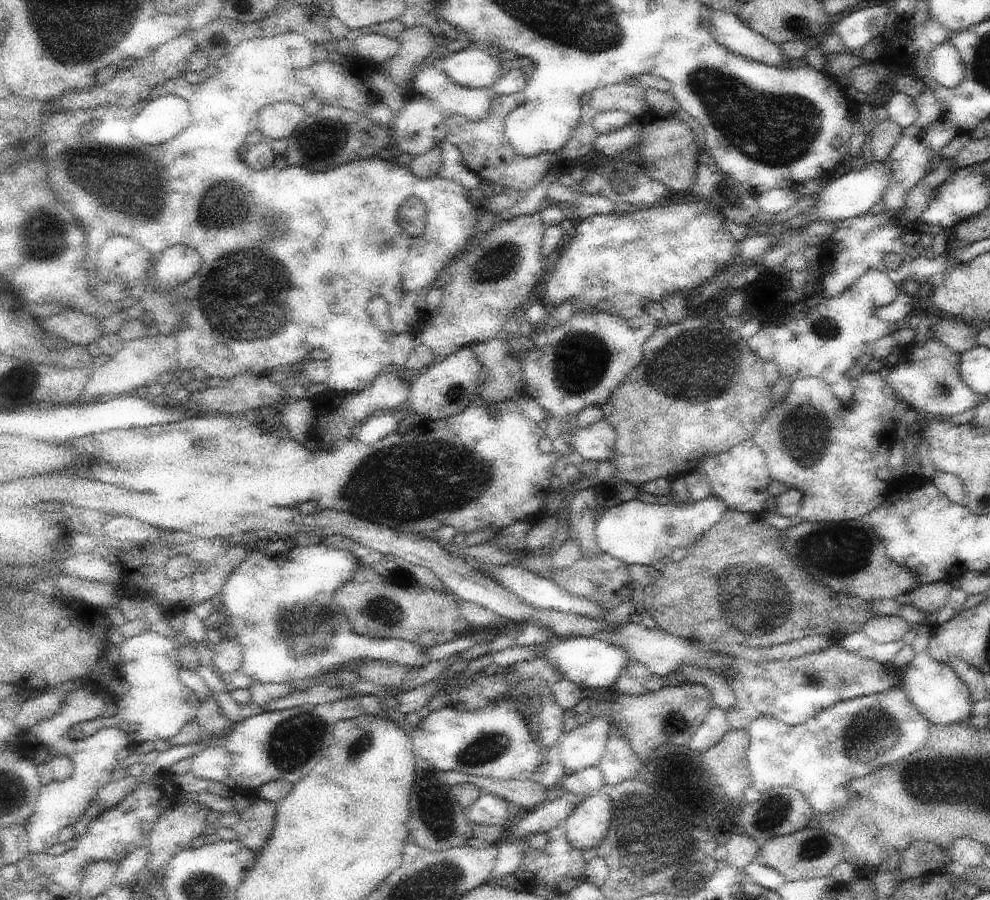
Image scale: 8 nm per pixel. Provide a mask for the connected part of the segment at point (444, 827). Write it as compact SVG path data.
M424 758L415 760L415 778L410 796L410 834L418 846L424 850L442 852L455 846L466 846L466 840L474 837L474 828L468 820L464 808L451 792L451 786L444 778L445 771L436 770L431 762Z

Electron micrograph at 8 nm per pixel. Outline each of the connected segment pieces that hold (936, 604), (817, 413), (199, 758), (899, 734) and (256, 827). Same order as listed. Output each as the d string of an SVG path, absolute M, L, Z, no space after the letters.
M944 581L915 586L909 591L911 605L925 613L938 612L942 606L949 604L952 585Z
M864 370L858 378L852 404L842 406L834 388L820 377L806 377L792 381L784 402L773 405L762 421L752 440L766 454L768 470L773 479L782 482L789 489L800 490L804 502L798 515L810 522L865 518L878 508L889 494L891 485L878 478L878 470L889 465L890 450L902 434L897 425L894 406L899 397L888 381L880 377L879 370Z
M215 743L193 757L191 772L198 778L225 783L231 768L230 752Z
M896 686L880 694L871 694L837 702L820 711L808 722L796 726L784 724L774 717L754 719L747 728L750 744L747 754L748 768L753 778L753 786L766 792L774 786L794 786L806 796L818 812L832 812L848 802L848 783L854 778L862 778L900 762L920 750L930 736L930 722L918 712L918 708L908 700L902 687Z
M260 798L239 814L234 830L244 846L256 853L266 846L274 832L277 805Z

